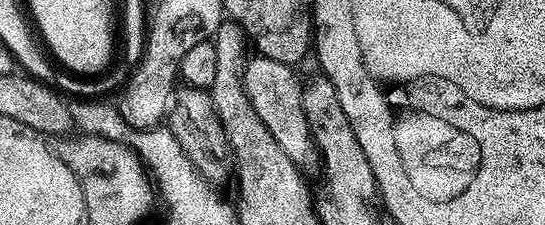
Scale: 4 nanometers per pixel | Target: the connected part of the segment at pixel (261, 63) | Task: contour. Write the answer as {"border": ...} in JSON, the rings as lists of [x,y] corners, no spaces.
{"border":[[[256,55],[246,63],[244,86],[256,115],[266,125],[268,132],[275,138],[283,152],[287,154],[287,158],[307,178],[315,175],[318,177],[323,168],[321,153],[315,144],[307,116],[304,115],[303,82],[296,69],[281,61]]]}

